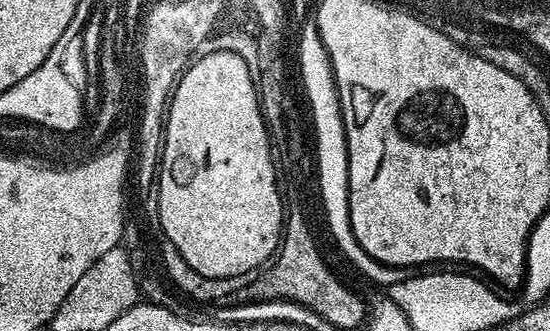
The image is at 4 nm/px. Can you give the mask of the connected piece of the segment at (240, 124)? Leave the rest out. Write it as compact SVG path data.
M217 53L216 58L205 57L189 77L185 77L185 85L181 85L181 93L177 93L177 105L173 105L173 121L169 121L169 153L160 153L159 176L155 181L157 208L155 214L161 220L163 231L171 243L191 263L191 267L201 269L201 273L241 273L241 269L249 269L249 265L257 265L261 257L272 248L272 240L277 228L277 193L273 193L273 173L269 173L269 156L265 149L265 133L261 133L261 121L257 118L257 105L253 105L253 89L249 89L249 77L245 77L245 65L237 61L237 57L229 57L229 53Z

